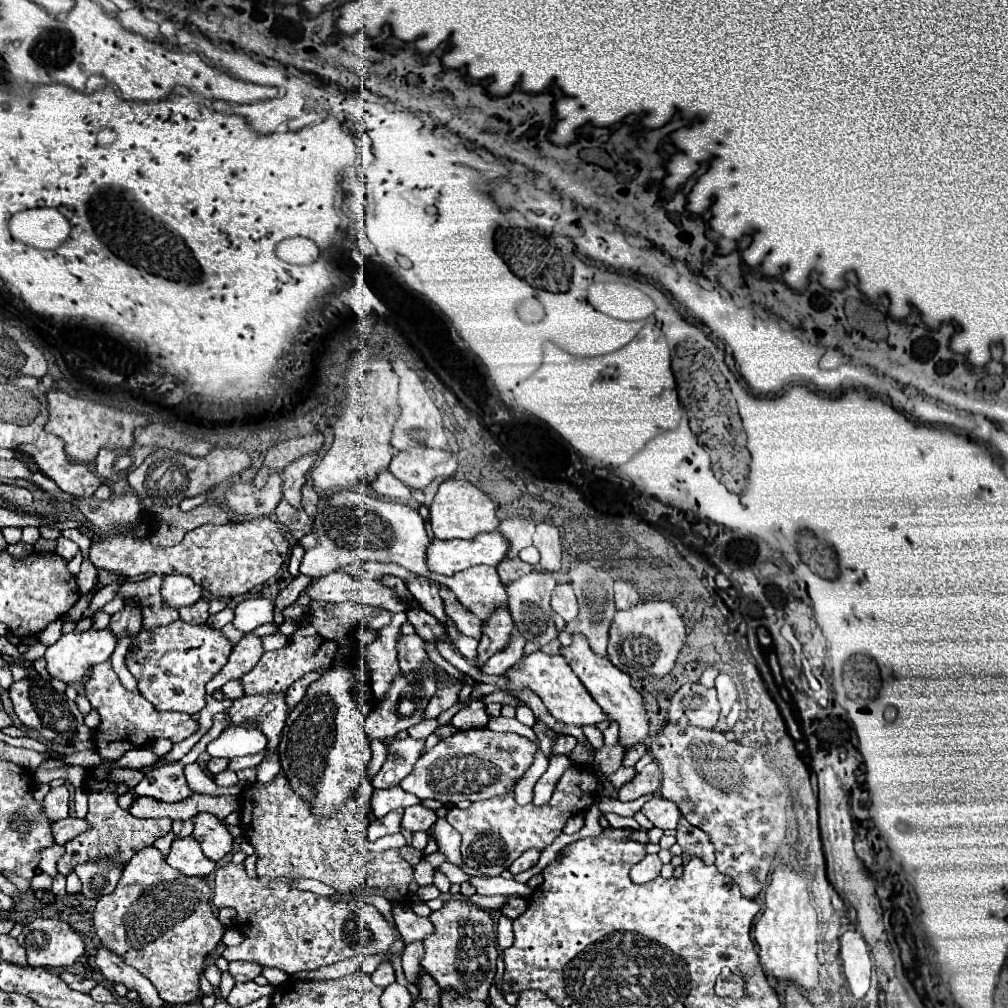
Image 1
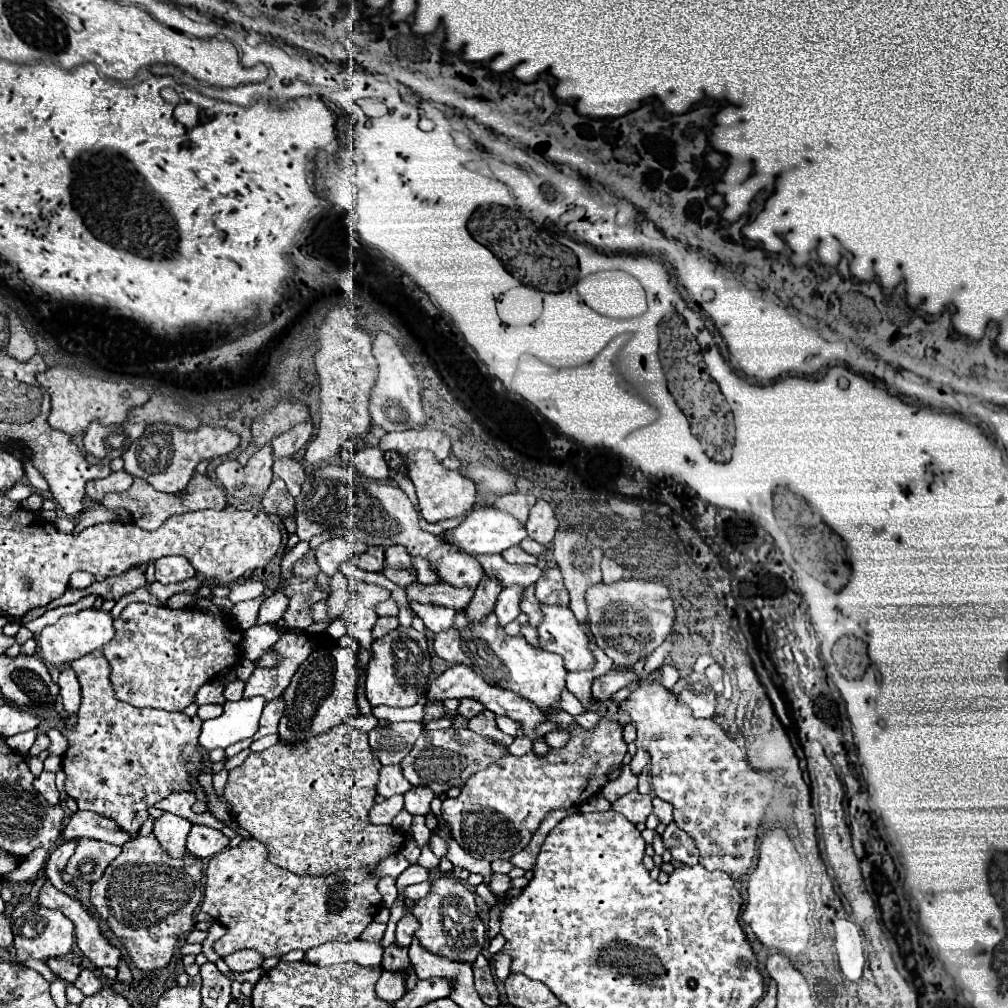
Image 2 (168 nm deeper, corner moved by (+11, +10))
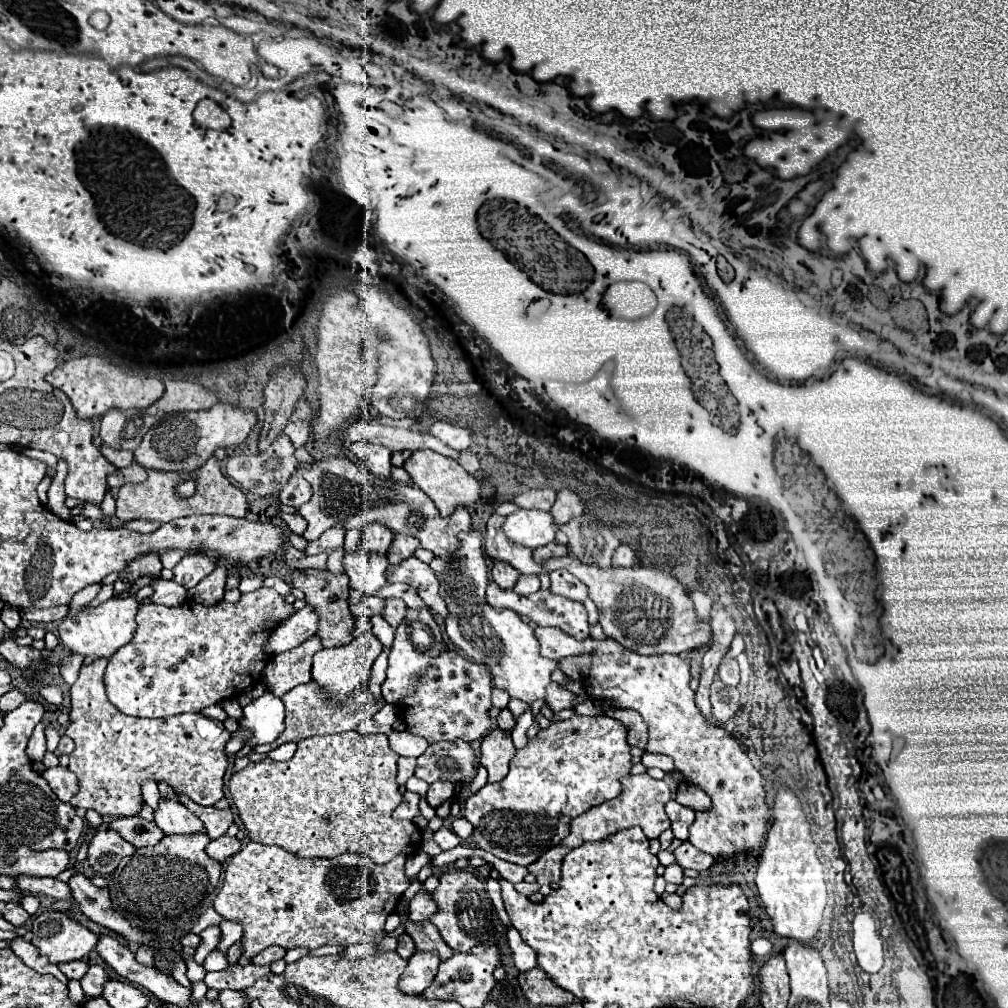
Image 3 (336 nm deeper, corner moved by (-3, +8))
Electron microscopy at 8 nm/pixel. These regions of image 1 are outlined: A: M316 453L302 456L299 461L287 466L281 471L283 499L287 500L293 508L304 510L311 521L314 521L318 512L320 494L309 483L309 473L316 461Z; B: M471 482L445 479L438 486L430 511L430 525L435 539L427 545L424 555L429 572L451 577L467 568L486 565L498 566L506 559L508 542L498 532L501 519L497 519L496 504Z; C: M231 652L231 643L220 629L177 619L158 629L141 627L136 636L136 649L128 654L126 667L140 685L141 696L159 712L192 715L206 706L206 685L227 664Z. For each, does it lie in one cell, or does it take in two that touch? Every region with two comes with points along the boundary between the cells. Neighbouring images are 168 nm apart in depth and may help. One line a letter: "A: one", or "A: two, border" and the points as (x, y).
A: two, border (309, 483), (301, 489), (302, 508)
B: two, border (497, 530), (481, 532), (469, 540), (461, 538), (435, 539)
C: one

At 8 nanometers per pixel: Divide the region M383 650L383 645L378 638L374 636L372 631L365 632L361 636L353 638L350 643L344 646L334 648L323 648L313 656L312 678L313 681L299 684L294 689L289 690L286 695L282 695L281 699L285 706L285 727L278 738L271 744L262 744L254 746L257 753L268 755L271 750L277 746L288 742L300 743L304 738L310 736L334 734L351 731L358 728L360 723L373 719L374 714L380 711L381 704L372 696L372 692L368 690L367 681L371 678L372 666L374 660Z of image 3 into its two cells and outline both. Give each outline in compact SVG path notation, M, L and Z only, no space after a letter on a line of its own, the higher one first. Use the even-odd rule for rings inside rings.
M372 631L353 638L350 643L334 648L323 648L313 656L312 678L327 696L327 701L344 705L371 678L374 660L383 650L383 645Z
M314 681L295 686L286 695L281 696L285 706L285 727L283 732L271 744L254 746L253 750L266 756L277 746L288 742L300 743L301 740L310 738L310 736L342 733L357 729L360 723L373 719L374 714L379 712L382 707L367 687L368 684L365 683L363 687L354 691L346 704L336 705L327 701L327 696L318 686L318 683Z

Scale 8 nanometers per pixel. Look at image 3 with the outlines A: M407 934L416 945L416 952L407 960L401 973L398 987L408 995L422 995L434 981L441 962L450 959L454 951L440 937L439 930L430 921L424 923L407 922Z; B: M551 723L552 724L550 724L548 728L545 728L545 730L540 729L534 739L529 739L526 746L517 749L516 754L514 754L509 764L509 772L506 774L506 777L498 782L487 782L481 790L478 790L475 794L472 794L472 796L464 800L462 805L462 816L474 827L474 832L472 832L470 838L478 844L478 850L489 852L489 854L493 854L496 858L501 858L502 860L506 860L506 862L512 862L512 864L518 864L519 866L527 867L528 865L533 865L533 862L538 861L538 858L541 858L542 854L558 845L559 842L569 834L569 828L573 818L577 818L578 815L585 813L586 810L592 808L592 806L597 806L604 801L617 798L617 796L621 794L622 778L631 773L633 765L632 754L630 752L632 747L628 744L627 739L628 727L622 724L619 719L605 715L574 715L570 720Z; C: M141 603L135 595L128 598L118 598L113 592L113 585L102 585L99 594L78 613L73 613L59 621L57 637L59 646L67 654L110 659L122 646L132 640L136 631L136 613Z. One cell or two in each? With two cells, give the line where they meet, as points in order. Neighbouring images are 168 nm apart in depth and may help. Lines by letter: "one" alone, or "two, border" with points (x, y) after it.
A: two, border (416, 951), (434, 952), (441, 961)
B: one
C: two, border (114, 594), (101, 604), (82, 610)

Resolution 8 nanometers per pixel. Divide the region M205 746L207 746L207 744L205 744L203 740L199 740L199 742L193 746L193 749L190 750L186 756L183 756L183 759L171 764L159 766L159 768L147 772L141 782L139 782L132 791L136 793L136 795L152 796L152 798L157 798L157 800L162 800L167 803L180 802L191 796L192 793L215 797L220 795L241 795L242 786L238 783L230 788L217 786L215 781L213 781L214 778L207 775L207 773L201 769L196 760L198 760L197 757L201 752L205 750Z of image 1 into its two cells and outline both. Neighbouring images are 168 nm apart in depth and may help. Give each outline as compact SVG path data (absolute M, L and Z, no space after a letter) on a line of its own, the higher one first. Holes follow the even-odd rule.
M199 740L183 759L147 772L132 791L136 795L152 796L167 803L185 800L192 793L185 779L184 768L198 760L197 757L205 750L205 746L207 744Z
M198 762L188 764L184 768L185 779L187 785L191 789L191 793L204 794L209 796L220 795L241 795L242 786L238 783L235 786L223 788L215 784L214 778L207 775L199 766Z

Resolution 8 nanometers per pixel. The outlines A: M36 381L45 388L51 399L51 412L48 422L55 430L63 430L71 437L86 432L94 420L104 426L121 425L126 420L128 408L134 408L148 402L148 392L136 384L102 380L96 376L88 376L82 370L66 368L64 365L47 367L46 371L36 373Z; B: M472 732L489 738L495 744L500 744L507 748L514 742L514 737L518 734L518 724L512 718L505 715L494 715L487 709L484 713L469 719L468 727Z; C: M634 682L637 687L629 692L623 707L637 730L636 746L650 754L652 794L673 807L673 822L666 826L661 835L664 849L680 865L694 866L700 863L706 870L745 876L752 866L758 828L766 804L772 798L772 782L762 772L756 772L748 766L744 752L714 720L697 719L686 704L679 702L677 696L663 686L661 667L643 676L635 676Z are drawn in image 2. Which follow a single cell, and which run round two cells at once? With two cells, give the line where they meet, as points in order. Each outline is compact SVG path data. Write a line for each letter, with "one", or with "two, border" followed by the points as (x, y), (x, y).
A: one
B: two, border (497, 715), (495, 717), (497, 726), (513, 737)
C: two, border (673, 822), (695, 845), (699, 862)

